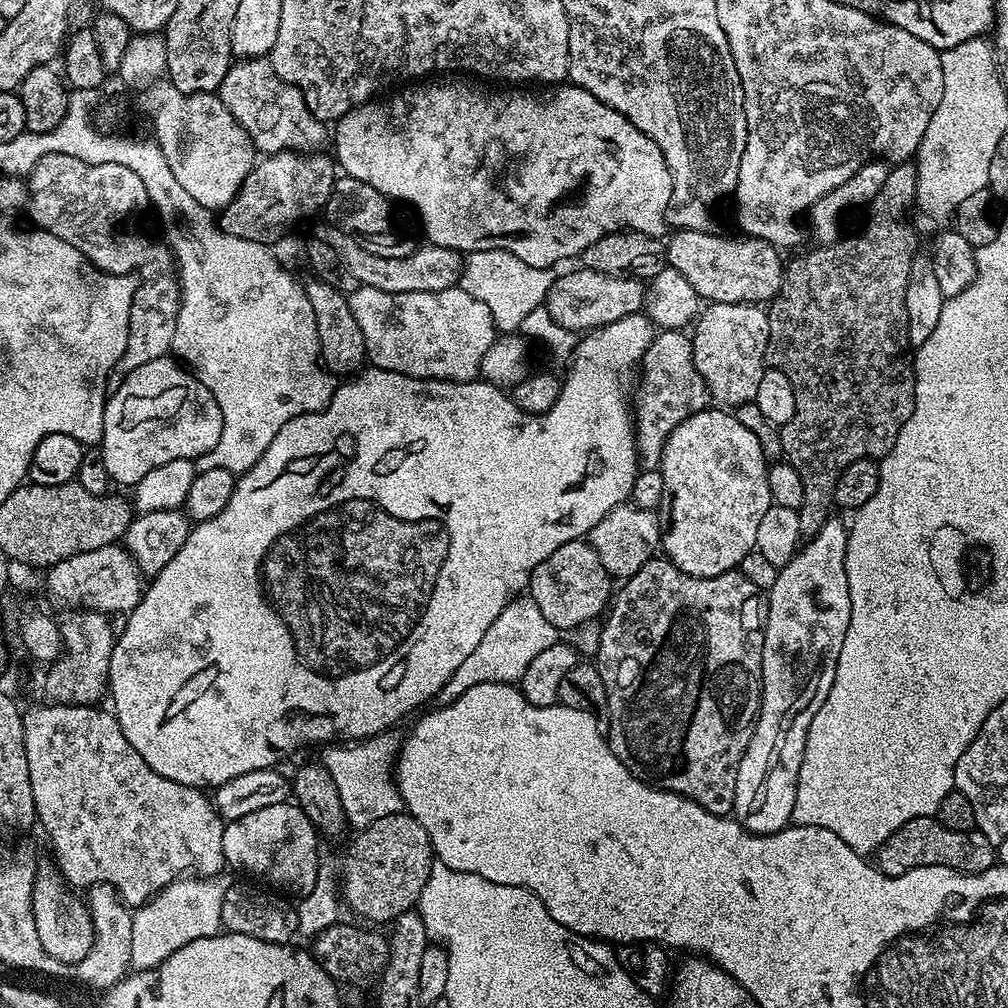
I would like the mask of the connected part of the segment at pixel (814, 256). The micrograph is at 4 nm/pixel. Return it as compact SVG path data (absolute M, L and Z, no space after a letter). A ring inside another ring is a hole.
M900 162L895 166L889 167L886 183L882 185L882 190L866 208L868 221L864 224L861 232L856 232L853 236L845 235L836 240L832 245L824 247L813 247L813 252L808 252L805 256L800 256L797 260L788 260L782 286L778 294L767 305L768 314L768 355L767 363L771 367L782 370L786 378L790 378L790 386L794 386L794 418L786 422L780 428L780 441L782 442L783 459L794 470L798 470L798 478L802 478L804 487L804 502L810 509L816 508L819 504L829 503L830 497L836 491L836 481L839 480L845 468L850 467L859 460L871 460L882 458L894 446L902 426L910 418L914 410L914 386L916 385L916 373L913 365L904 357L904 351L909 351L908 327L906 326L906 282L910 278L914 251L912 252L912 240L908 237L908 228L903 224L904 211L910 209L916 202L916 187L918 186L918 174L916 173L915 163Z

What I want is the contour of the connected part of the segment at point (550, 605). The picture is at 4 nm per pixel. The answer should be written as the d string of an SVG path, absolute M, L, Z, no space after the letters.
M583 539L571 540L558 546L550 558L532 570L527 591L541 618L557 630L564 630L578 627L583 620L590 619L604 603L607 605L614 596L614 580L608 575L606 566L602 566L591 544Z

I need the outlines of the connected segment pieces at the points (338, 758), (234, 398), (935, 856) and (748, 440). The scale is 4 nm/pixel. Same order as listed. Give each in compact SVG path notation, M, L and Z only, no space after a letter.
M352 742L347 746L332 746L327 749L328 753L322 757L324 768L334 778L334 786L338 786L340 801L344 807L344 814L349 825L360 826L365 823L364 816L369 821L377 820L383 816L389 816L401 811L399 787L394 783L394 764L388 761L388 752L384 748L375 748L372 742Z
M275 251L184 252L185 303L181 318L176 323L174 330L172 352L207 386L210 394L214 394L214 402L218 402L224 419L222 438L218 438L218 446L214 446L212 452L208 452L202 457L204 468L225 468L234 474L248 472L250 466L254 466L254 462L258 462L258 458L262 458L262 454L266 454L266 446L270 446L270 442L274 442L274 434L278 434L278 430L282 430L282 426L286 426L286 422L290 422L296 416L301 416L303 412L321 412L332 401L334 384L328 381L330 379L329 373L320 359L320 339L314 318L314 306L310 306L307 291L302 286L300 288L291 274L276 261L277 258Z
M923 816L906 822L906 826L898 826L886 842L882 842L874 853L875 867L887 876L901 876L915 868L926 866L942 866L955 872L985 872L997 863L998 848L979 830L963 832L962 830L946 830L937 822L935 816Z
M709 406L704 411L693 412L692 415L685 418L672 431L660 454L660 466L658 470L662 474L662 482L664 483L666 493L666 509L668 508L669 516L669 520L666 520L666 527L662 532L663 555L671 560L674 566L678 566L678 570L682 570L691 576L714 578L723 572L739 569L742 558L746 558L746 554L750 554L755 549L758 526L761 524L761 519L765 515L766 510L770 509L774 503L772 491L770 490L770 482L768 481L768 466L769 461L764 455L758 438L754 438L754 434L750 434L750 430L746 430L746 426L742 426L742 422L738 422L738 418L731 411L721 410L716 406Z

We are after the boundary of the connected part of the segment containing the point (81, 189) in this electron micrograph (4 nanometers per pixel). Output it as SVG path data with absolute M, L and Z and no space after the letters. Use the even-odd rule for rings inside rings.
M46 154L27 173L26 183L33 216L57 235L78 232L80 226L108 232L126 210L145 208L148 212L153 206L142 178L134 170L117 164L82 162L70 154Z

